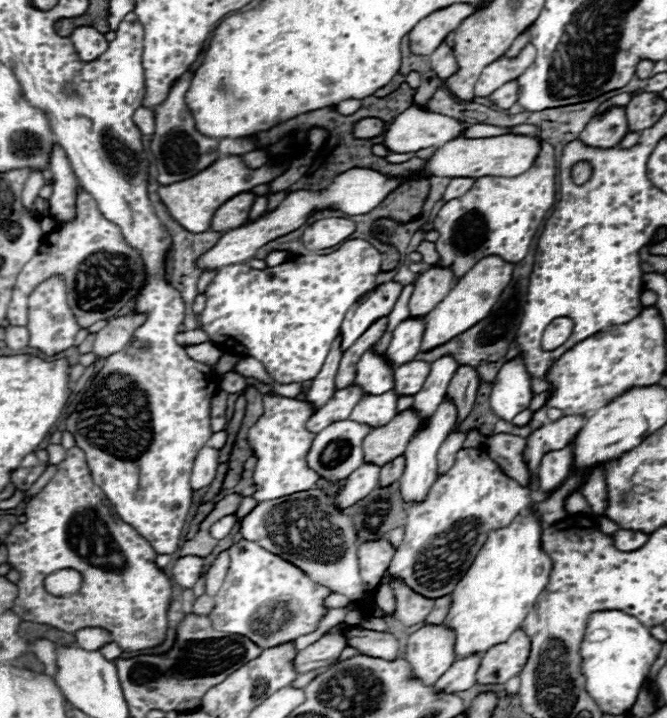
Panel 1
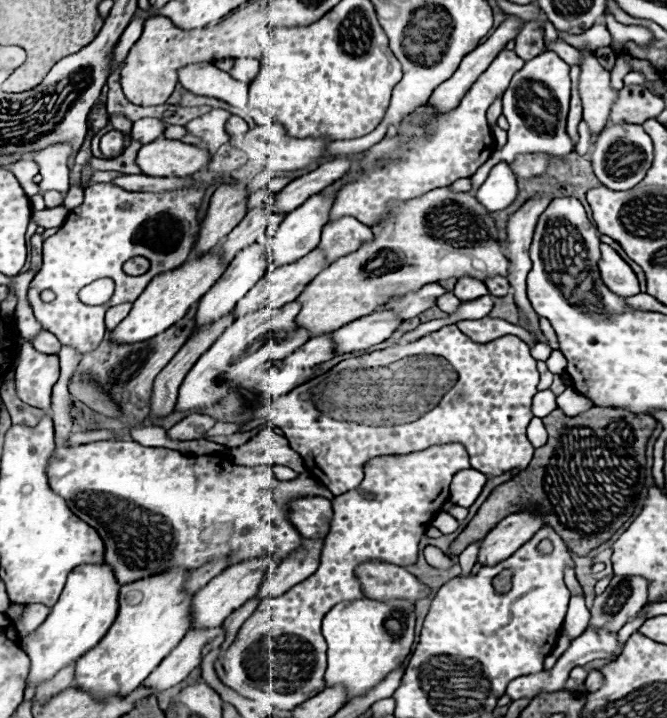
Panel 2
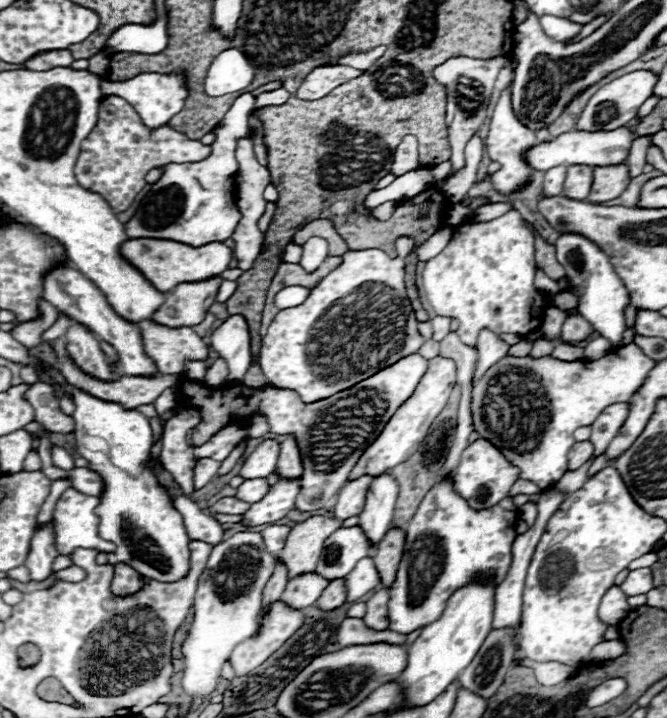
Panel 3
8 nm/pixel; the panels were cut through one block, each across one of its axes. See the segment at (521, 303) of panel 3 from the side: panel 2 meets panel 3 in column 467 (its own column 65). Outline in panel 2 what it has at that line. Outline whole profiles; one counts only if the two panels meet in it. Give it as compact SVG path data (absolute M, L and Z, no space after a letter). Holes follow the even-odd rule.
M110 182L92 184L84 188L82 206L74 208L62 228L44 240L44 266L34 276L28 302L32 306L38 322L66 346L90 352L94 350L106 332L104 314L110 306L122 302L134 302L150 280L162 272L170 272L182 266L194 246L198 234L198 208L204 190L178 190L164 194L150 192L126 192ZM128 204L128 210L120 208ZM134 256L146 256L150 260L150 270L142 276L128 276L122 266ZM112 278L116 290L112 298L102 306L86 306L78 300L80 288L98 280ZM52 290L56 298L52 302L42 302L40 292Z

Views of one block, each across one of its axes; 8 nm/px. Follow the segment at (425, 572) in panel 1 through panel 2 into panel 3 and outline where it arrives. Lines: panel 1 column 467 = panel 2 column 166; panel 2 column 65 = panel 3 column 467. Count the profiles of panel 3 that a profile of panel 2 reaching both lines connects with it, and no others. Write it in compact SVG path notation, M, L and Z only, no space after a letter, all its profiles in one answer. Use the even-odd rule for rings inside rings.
M486 438L472 442L460 458L458 468L454 470L454 486L460 496L464 496L474 508L490 508L508 496L512 484L520 478L518 466L506 462L504 454Z

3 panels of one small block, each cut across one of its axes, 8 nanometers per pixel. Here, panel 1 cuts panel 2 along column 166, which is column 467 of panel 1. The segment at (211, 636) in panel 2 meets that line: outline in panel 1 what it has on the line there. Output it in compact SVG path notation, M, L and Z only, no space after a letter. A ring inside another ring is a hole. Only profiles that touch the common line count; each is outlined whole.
M472 654L466 658L454 660L450 670L446 670L446 674L442 674L442 678L438 678L438 682L436 682L438 690L446 690L450 694L450 692L468 690L470 686L474 686L476 672L480 668L480 660L482 660L480 654Z

